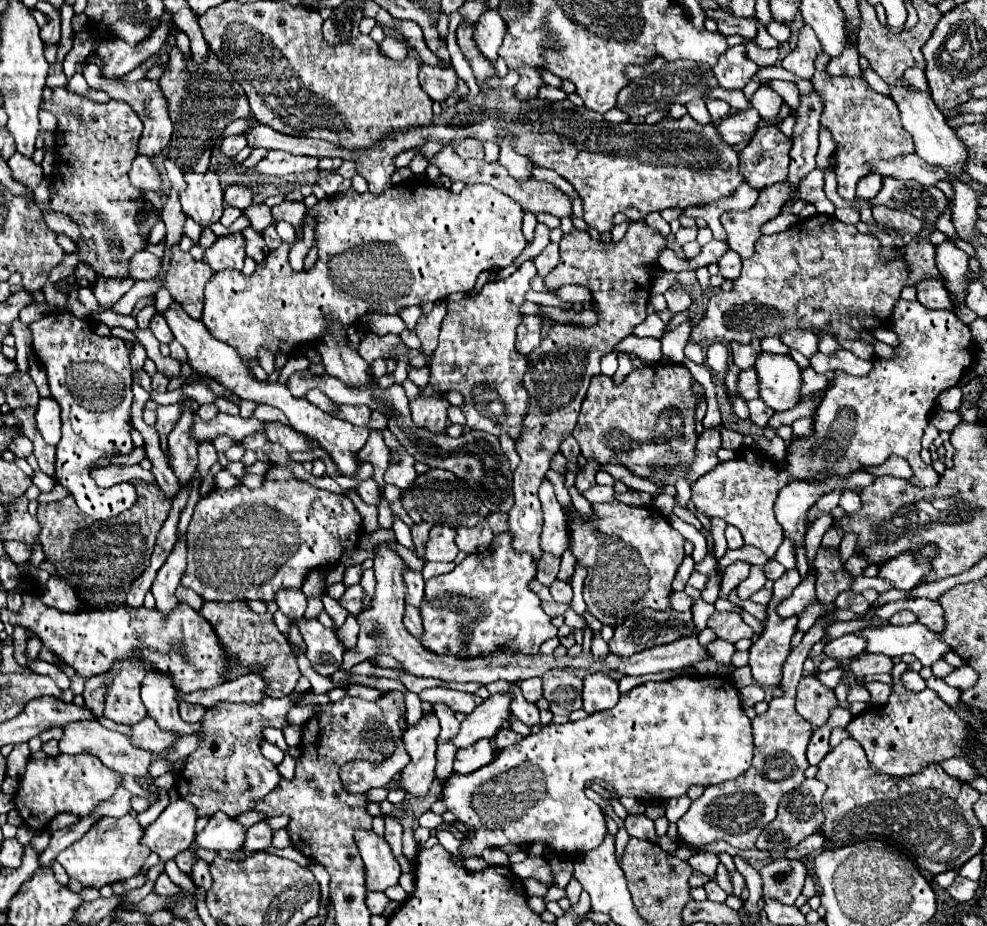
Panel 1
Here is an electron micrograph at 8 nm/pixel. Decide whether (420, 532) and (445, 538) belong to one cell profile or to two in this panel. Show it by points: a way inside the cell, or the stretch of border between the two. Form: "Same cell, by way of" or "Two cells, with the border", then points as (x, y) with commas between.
Two cells, with the border (423, 558), (425, 543), (429, 538), (431, 529), (434, 527), (435, 522)

